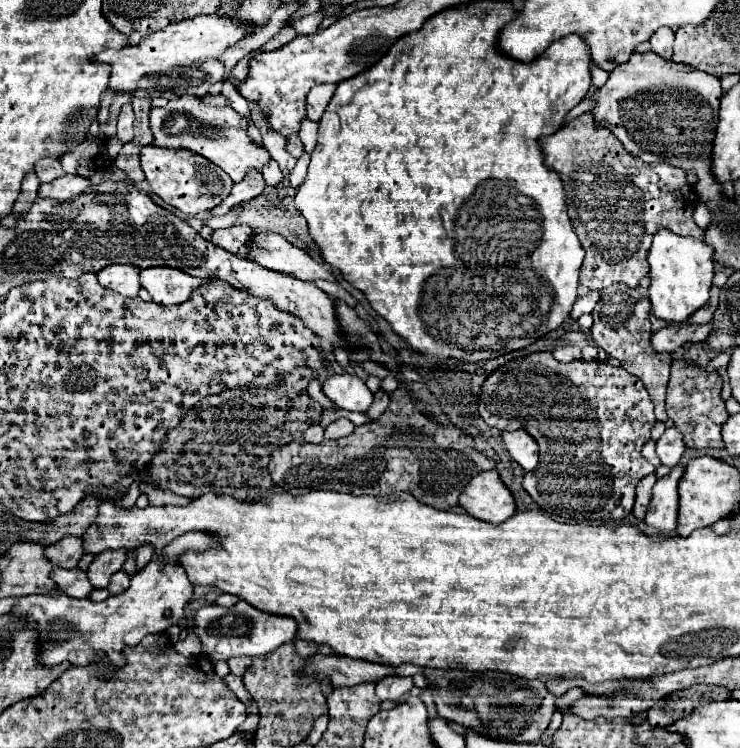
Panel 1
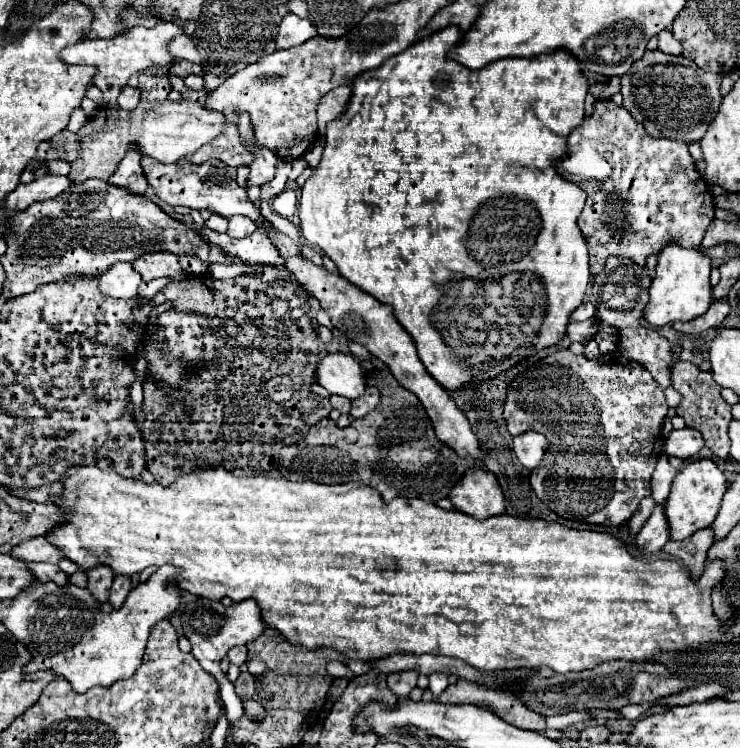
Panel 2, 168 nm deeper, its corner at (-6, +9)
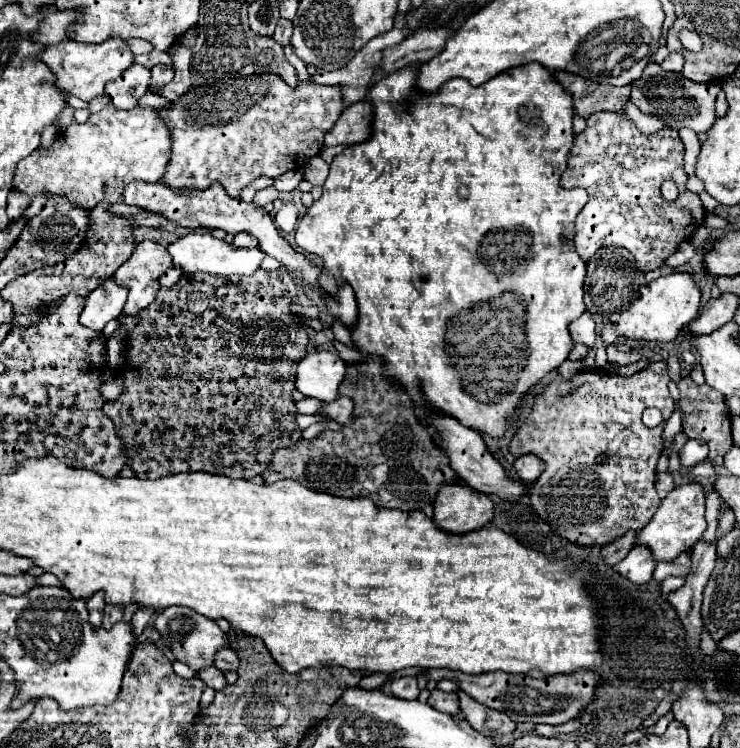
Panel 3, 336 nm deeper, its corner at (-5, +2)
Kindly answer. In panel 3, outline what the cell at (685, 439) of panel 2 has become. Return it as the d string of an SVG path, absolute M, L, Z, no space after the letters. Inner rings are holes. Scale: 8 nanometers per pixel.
M689 439L685 443L685 447L679 451L679 459L681 459L681 465L687 467L687 469L701 463L701 461L705 461L707 459L705 443L701 443L699 439Z

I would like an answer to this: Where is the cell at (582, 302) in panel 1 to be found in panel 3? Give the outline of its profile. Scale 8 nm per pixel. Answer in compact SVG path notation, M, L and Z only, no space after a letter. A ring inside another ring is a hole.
M585 311L579 319L575 319L569 325L569 333L571 333L575 343L583 343L587 347L593 347L593 343L595 343L595 321L593 321L591 313Z

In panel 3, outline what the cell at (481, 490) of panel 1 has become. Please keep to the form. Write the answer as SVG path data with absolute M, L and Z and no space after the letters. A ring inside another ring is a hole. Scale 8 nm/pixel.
M453 483L443 485L433 509L433 517L443 531L467 533L491 523L495 503L465 483Z

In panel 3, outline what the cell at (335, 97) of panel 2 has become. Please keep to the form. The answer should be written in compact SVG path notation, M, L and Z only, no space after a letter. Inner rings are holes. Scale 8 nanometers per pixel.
M359 101L341 113L337 123L333 125L333 131L325 135L325 145L353 145L361 143L371 133L371 119L373 119L373 107L369 101Z

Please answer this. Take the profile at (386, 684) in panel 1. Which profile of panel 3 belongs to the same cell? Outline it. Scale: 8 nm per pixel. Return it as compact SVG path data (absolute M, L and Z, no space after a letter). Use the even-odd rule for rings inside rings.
M401 677L391 681L389 685L391 695L399 697L399 699L417 699L419 689L417 689L417 679L415 677Z

